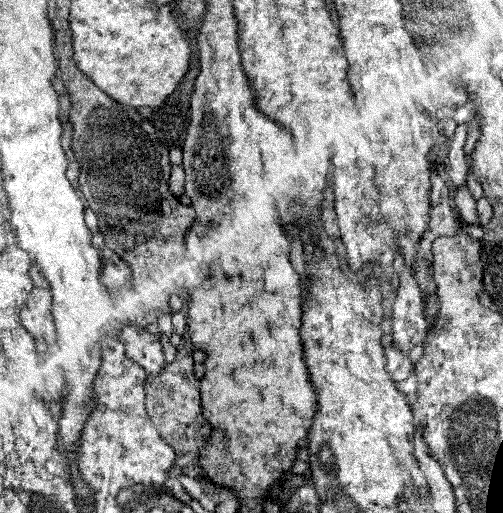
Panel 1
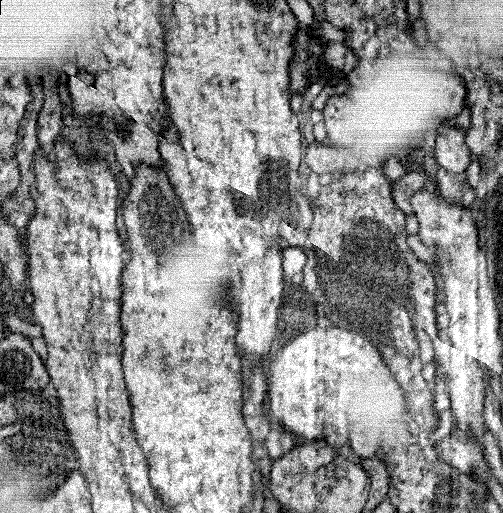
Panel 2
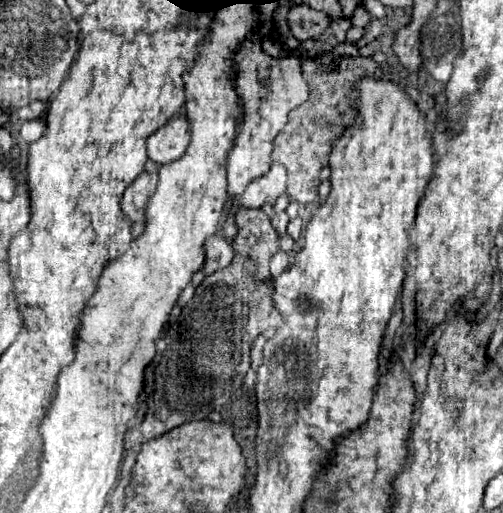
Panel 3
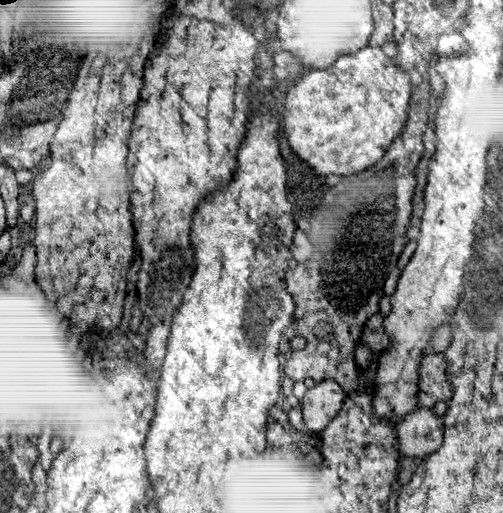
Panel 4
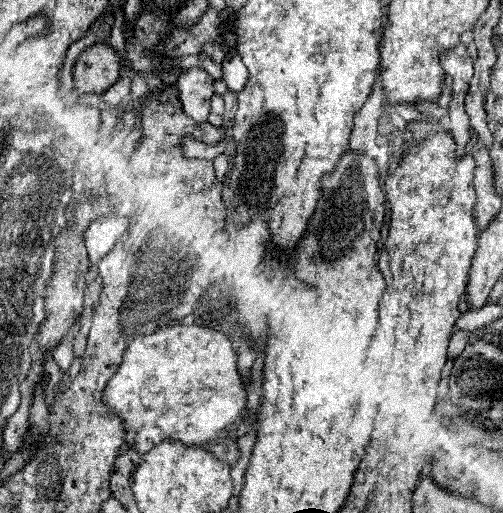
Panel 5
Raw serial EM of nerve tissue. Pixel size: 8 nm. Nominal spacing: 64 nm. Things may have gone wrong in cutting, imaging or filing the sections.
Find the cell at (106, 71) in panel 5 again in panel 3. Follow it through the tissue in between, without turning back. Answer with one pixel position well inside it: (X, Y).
(168, 144)

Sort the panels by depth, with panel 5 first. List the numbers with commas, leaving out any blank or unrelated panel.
5, 2, 4, 1, 3

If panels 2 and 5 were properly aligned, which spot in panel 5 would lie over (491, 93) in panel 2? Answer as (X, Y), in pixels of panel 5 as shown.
(46, 61)

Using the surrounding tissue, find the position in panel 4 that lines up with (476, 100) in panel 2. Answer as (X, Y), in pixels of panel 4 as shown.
(455, 423)

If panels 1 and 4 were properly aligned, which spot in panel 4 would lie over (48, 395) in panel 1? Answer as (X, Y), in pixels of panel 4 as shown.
(414, 456)

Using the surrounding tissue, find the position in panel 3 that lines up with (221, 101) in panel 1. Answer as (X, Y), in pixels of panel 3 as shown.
(290, 437)

